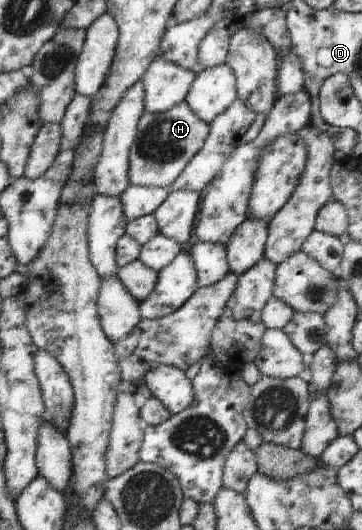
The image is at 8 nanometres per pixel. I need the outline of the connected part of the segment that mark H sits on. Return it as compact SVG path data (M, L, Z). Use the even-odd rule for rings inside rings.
M185 101L159 114L145 111L129 150L129 184L168 189L188 162L203 148L210 124L203 122Z

